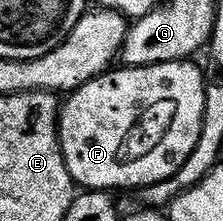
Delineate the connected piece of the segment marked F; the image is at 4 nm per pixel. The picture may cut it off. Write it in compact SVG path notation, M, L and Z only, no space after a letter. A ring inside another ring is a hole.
M191 59L167 60L146 66L116 66L79 84L60 106L60 149L73 185L84 190L139 190L173 176L198 142L204 121L206 79Z

